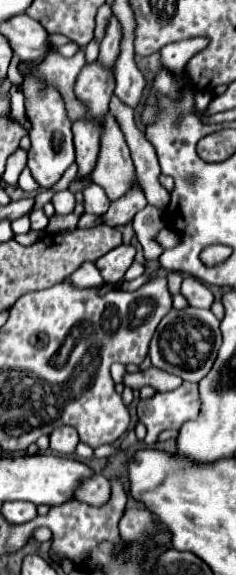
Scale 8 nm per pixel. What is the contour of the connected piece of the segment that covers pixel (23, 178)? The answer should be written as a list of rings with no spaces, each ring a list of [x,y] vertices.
[[[25,168],[25,170],[21,172],[21,176],[19,176],[19,186],[21,186],[21,190],[25,190],[25,192],[35,192],[35,190],[39,190],[39,184],[37,184],[37,180],[31,176],[29,168]]]

